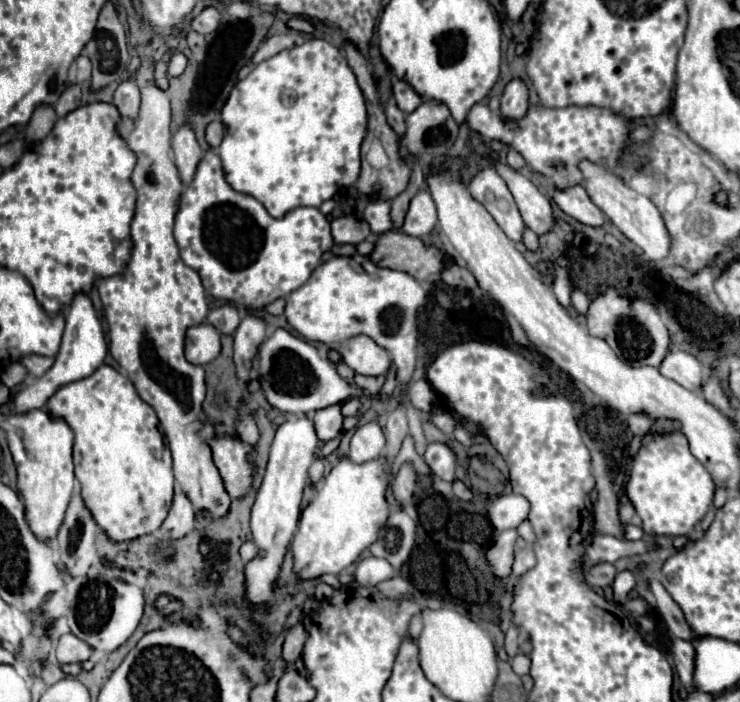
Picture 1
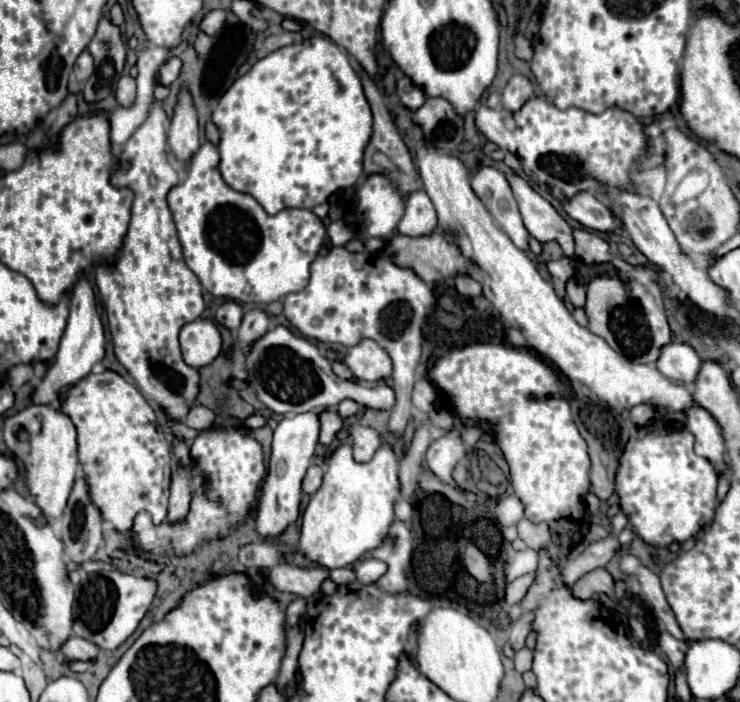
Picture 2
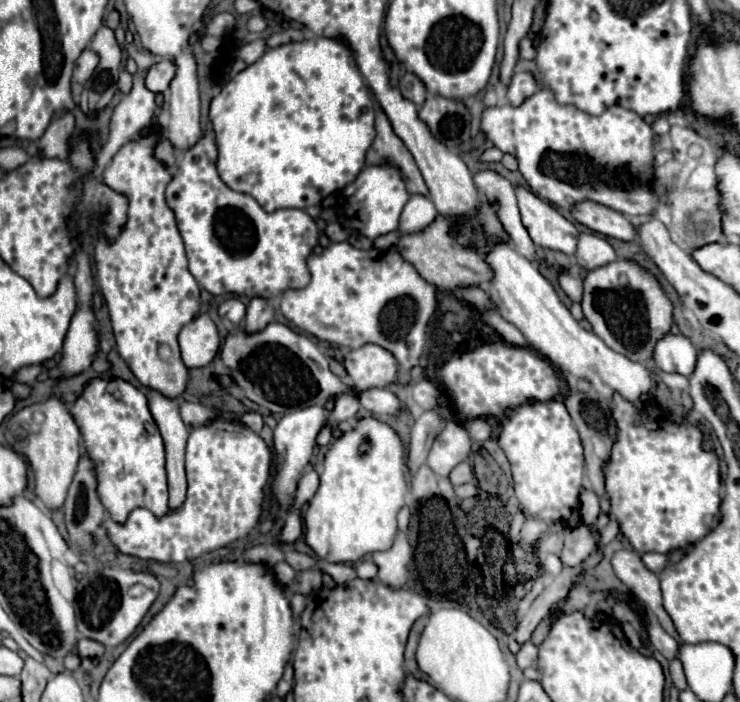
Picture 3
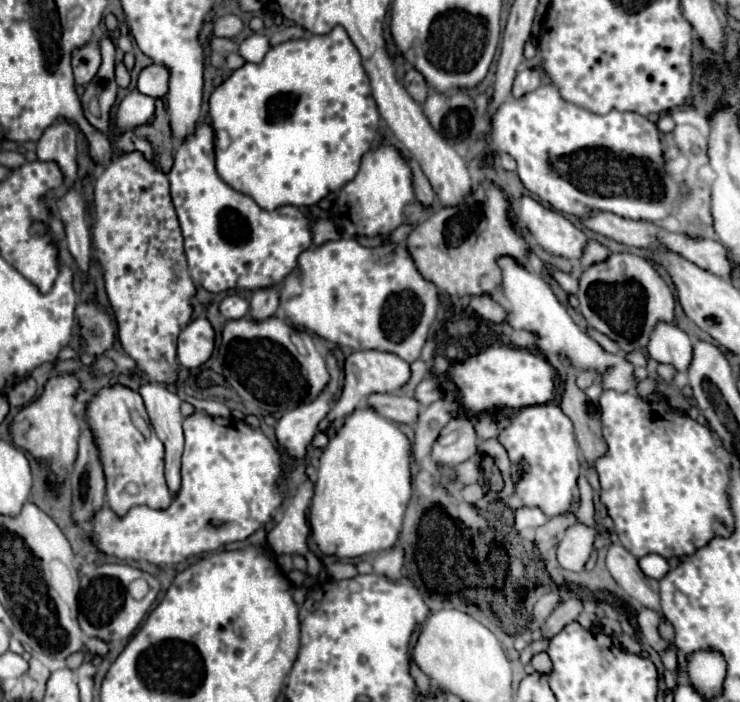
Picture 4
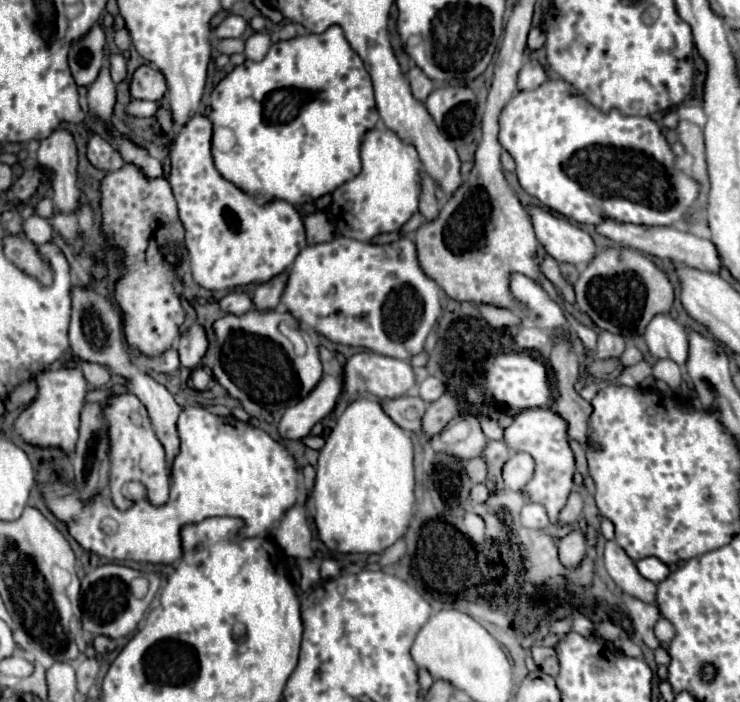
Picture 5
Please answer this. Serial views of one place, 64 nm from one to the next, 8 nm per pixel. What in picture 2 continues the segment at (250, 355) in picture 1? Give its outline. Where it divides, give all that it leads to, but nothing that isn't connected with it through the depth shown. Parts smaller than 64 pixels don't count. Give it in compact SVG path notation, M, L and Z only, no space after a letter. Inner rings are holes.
M250 308L244 318L242 318L242 326L238 332L238 346L242 352L248 352L250 344L260 338L270 324L270 316L268 312L264 312L262 308Z

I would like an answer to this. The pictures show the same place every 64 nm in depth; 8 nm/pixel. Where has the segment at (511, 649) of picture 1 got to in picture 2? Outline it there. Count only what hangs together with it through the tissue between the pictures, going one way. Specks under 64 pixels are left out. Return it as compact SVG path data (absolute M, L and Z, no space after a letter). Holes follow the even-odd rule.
M524 612L512 626L510 626L510 644L514 650L520 650L526 642L526 636L532 630L532 620L534 620L534 612Z

